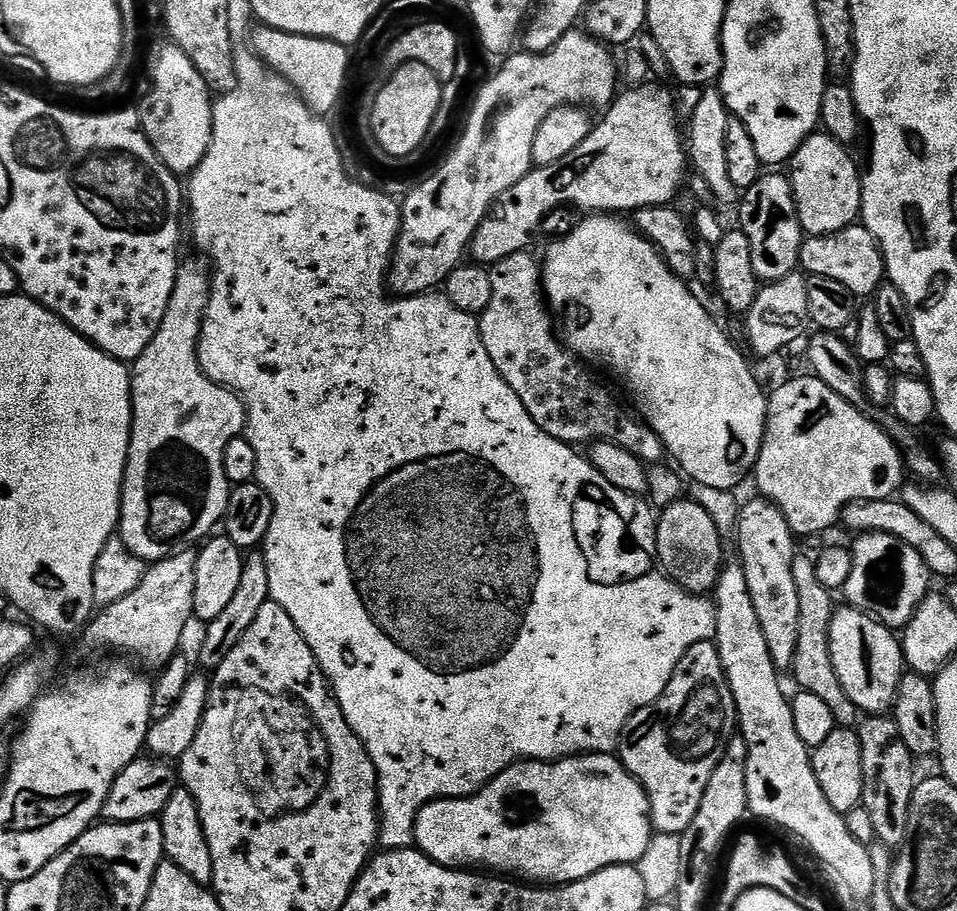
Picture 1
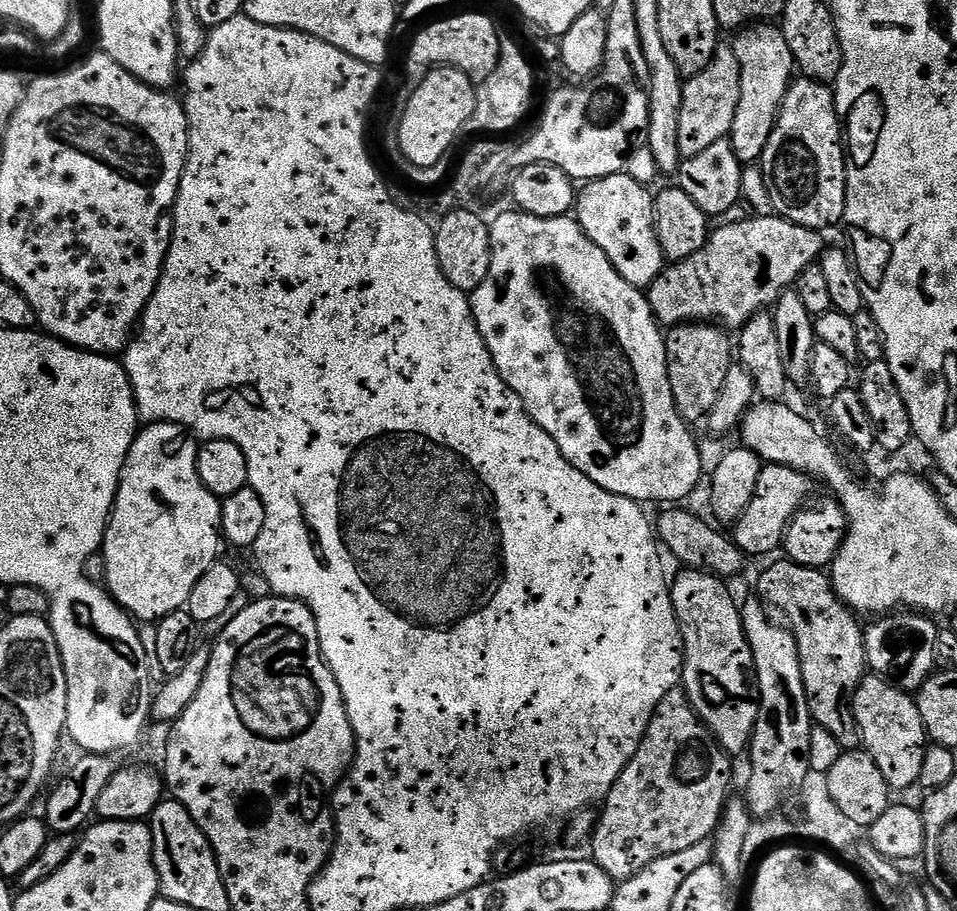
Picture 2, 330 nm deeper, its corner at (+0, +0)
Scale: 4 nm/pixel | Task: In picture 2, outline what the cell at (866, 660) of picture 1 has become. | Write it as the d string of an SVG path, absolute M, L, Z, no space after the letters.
M875 674L865 675L860 681L858 690L852 699L852 713L856 726L860 729L860 739L868 755L874 758L878 770L882 770L882 778L886 778L889 789L916 788L922 774L922 758L929 749L928 731L924 728L922 714L918 710L915 699L903 688L896 687L891 680Z

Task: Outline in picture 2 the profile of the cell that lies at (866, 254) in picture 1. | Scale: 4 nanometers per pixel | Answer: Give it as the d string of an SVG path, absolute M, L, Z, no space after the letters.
M775 214L753 215L742 222L719 226L709 235L698 254L669 263L664 272L658 274L656 281L646 290L650 310L656 315L657 324L661 326L719 322L725 329L739 330L753 314L775 305L776 299L795 285L802 270L819 261L826 247L826 241L820 236L823 235L817 229L798 226Z

